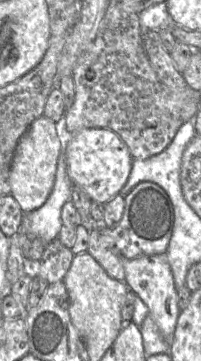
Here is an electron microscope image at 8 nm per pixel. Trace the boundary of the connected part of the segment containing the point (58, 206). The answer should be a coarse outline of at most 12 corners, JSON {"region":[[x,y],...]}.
{"region":[[64,145],[47,201],[23,215],[21,233],[49,244],[63,226],[73,185]]}

